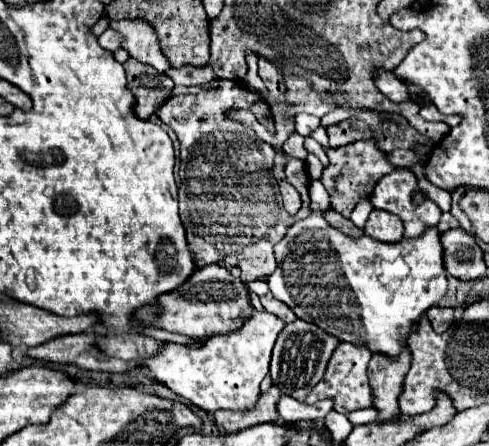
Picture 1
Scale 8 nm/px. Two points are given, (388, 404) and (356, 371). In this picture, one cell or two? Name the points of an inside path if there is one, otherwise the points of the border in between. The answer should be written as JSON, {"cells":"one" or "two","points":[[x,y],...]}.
{"cells":"two","points":[[372,354],[372,358],[370,359],[367,368],[369,384],[371,384],[372,388],[372,407]]}

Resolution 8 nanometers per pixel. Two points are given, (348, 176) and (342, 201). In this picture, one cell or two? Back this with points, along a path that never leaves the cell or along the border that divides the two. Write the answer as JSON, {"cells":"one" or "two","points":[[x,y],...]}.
{"cells":"one","points":[[346,187],[344,199]]}

